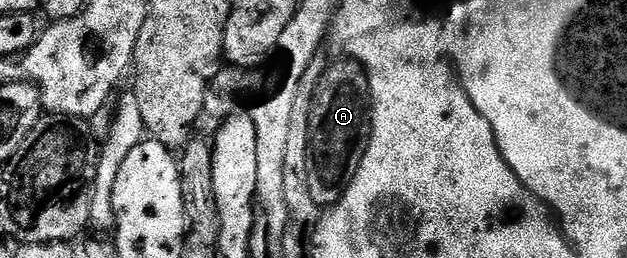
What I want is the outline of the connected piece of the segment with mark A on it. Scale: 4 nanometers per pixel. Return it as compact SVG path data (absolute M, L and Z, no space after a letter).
M344 57L341 63L336 63L327 68L323 79L320 80L315 95L312 97L312 108L310 109L310 129L308 130L308 188L310 197L316 202L317 208L327 209L333 207L335 203L344 196L354 173L358 173L358 165L362 165L362 157L368 148L368 136L370 134L370 92L368 89L368 74L359 63Z

